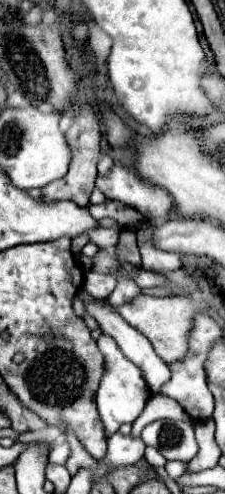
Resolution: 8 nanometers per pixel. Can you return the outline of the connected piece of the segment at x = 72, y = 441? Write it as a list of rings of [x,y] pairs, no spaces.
[[[73,429],[65,431],[65,439],[67,439],[69,447],[71,447],[71,455],[69,455],[67,463],[65,463],[65,467],[67,467],[67,471],[71,475],[75,475],[79,469],[97,469],[97,461],[83,449],[83,445],[75,437]]]

